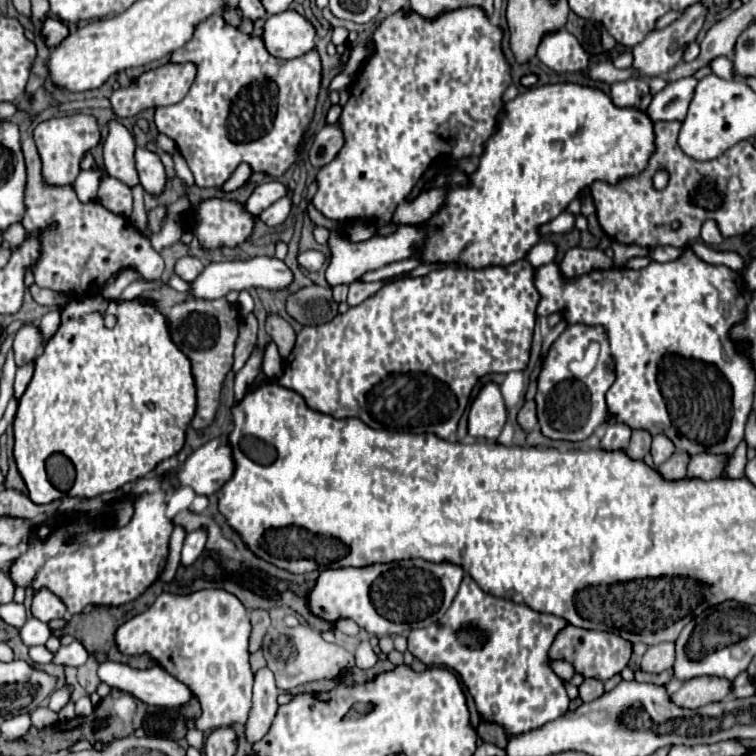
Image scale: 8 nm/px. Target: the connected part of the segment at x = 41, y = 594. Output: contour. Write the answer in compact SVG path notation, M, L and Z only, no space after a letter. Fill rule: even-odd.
M41 589L41 591L35 593L33 605L31 605L31 613L39 621L49 623L51 619L63 619L65 613L67 613L67 607L57 595L49 593L47 589Z

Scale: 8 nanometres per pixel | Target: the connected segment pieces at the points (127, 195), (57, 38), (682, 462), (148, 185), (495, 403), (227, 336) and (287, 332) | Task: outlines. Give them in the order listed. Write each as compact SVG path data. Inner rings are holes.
M109 177L107 185L101 185L101 193L97 195L97 199L101 201L101 205L105 205L109 211L113 211L117 215L131 217L131 213L133 213L131 189L123 181L117 181L113 177ZM115 189L117 189L117 193L113 193Z
M45 19L43 23L43 37L49 49L55 49L65 37L69 35L69 29L59 19Z
M675 451L663 465L659 465L659 467L655 467L655 469L657 469L665 479L675 481L675 479L687 477L687 465L689 465L689 461L691 461L689 453L685 453L685 451Z
M137 147L135 149L135 165L137 165L139 181L145 187L145 191L161 193L165 187L167 175L165 175L165 167L163 167L159 155L145 147Z
M489 381L481 387L469 409L469 435L497 439L507 421L507 409L497 383Z
M223 297L213 301L191 299L181 305L175 305L167 313L167 319L171 323L171 337L175 345L191 359L193 365L193 377L197 385L197 411L191 425L193 429L205 429L215 419L223 381L233 367L233 351L239 335L241 313L235 305L227 303Z
M269 313L265 321L265 331L271 335L271 339L277 343L281 357L287 357L295 345L295 331L293 327L279 317L277 313Z

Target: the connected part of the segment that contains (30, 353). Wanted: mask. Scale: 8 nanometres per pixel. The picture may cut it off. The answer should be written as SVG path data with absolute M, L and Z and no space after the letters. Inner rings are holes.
M25 323L13 339L15 363L19 367L27 365L27 363L33 363L43 347L45 347L45 337L41 333L41 327L35 325L35 323Z

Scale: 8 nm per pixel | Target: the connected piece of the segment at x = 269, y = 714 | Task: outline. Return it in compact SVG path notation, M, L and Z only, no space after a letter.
M263 667L255 673L255 685L253 685L253 709L249 713L247 721L247 741L257 743L261 741L277 715L277 685L275 675L269 667Z

